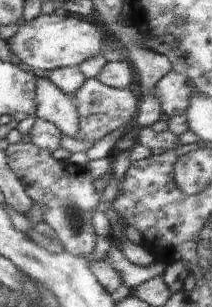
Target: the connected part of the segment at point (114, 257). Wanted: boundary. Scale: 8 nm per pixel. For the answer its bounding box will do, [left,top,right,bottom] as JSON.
[108,240,165,288]

